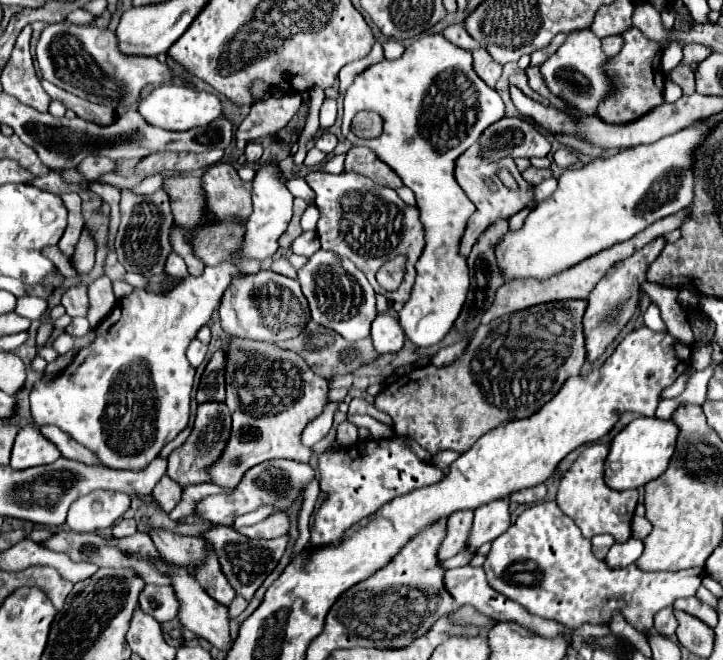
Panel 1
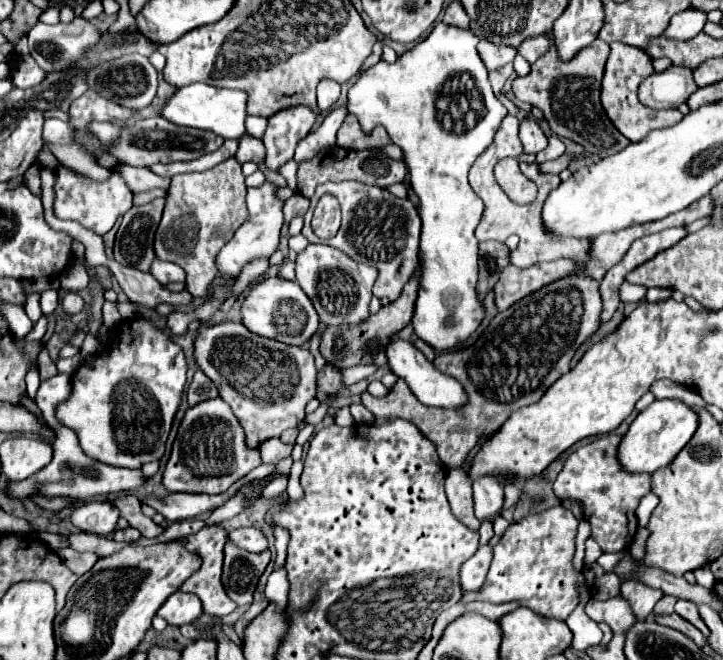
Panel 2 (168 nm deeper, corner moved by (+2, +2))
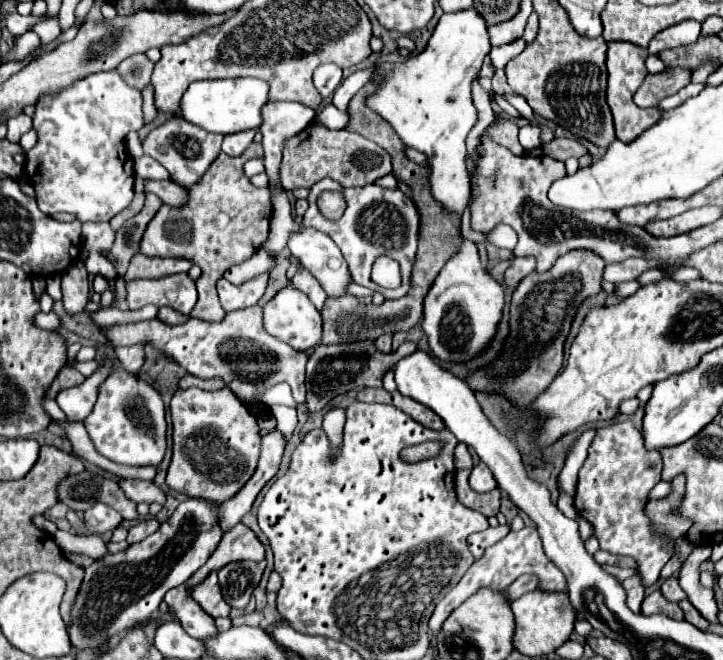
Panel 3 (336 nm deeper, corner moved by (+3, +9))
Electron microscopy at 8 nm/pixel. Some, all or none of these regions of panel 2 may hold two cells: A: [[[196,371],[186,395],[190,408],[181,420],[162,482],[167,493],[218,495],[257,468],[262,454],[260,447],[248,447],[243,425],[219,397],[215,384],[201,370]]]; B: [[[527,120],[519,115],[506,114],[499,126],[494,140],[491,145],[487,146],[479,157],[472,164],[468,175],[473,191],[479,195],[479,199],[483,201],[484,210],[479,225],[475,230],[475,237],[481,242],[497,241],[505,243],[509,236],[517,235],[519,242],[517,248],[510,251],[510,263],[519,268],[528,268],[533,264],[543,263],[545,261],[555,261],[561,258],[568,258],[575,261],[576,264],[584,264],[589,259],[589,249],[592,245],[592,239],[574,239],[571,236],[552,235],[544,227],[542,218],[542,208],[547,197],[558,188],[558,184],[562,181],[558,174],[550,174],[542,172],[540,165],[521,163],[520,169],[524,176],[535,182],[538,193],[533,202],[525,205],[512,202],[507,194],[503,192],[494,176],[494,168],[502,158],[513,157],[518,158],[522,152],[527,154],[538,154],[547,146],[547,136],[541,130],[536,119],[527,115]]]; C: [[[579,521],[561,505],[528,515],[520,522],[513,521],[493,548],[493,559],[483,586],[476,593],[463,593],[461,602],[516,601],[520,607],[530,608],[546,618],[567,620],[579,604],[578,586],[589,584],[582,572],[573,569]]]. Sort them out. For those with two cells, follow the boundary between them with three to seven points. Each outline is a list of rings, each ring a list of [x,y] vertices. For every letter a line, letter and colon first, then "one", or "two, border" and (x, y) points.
A: two, border (218, 396), (204, 399), (190, 407)
B: two, border (521, 117), (519, 119), (518, 136), (524, 151)
C: one

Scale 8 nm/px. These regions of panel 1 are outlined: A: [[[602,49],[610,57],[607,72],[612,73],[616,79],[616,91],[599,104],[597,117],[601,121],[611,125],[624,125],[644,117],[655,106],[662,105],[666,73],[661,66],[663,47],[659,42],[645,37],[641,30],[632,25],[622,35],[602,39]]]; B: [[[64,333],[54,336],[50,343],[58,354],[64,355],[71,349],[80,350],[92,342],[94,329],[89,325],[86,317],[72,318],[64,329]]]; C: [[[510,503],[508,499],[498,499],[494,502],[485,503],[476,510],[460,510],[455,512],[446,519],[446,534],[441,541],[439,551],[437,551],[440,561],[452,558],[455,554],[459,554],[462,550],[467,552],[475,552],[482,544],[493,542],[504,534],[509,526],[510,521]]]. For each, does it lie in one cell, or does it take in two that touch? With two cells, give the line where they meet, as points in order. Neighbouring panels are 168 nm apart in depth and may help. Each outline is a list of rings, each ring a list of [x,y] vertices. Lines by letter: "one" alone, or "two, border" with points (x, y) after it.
A: two, border (622, 35), (623, 45), (610, 58)
B: two, border (92, 329), (81, 337), (64, 333)
C: two, border (474, 511), (469, 530), (464, 549)

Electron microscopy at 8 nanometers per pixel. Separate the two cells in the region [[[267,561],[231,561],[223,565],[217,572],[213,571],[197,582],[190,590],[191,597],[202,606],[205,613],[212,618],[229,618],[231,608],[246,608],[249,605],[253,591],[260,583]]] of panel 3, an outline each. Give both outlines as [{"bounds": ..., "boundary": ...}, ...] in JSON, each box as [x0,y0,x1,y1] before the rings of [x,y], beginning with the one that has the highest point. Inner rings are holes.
[{"bounds":[217,561,267,608],"boundary":[[[231,561],[217,571],[217,579],[226,603],[231,608],[246,608],[260,583],[267,561]]]},{"bounds":[190,571,231,618],"boundary":[[[213,571],[207,574],[202,582],[197,582],[190,590],[190,594],[212,618],[229,618],[231,606],[226,603],[222,595],[217,572]]]}]

